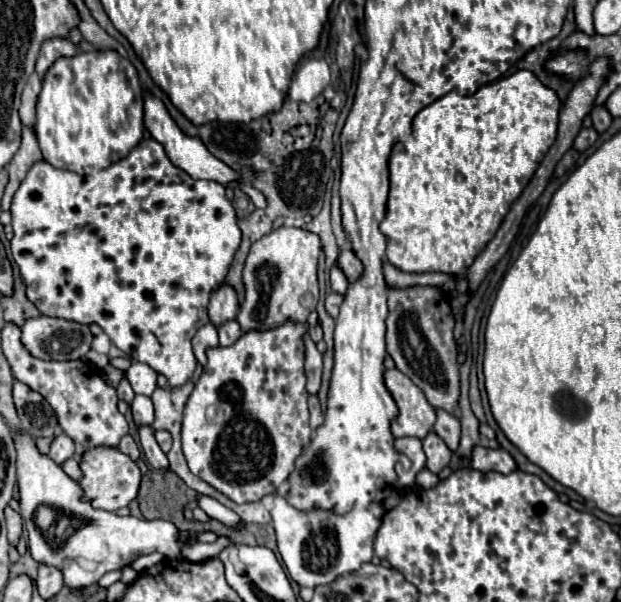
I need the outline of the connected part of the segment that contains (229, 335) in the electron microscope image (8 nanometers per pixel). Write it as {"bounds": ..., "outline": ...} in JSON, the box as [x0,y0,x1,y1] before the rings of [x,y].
{"bounds":[219,319,241,345],"outline":[[[235,319],[225,321],[219,327],[219,345],[231,345],[239,339],[239,335],[241,335],[241,325]]]}

